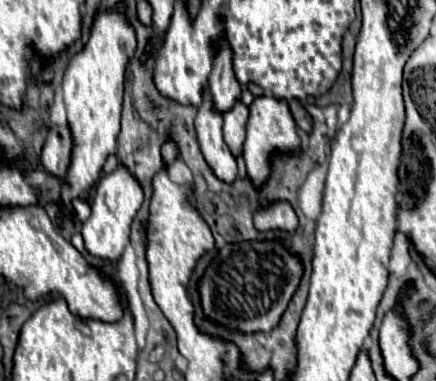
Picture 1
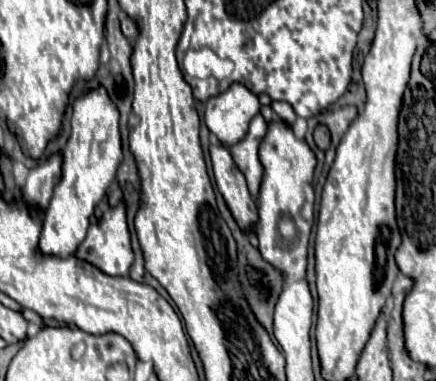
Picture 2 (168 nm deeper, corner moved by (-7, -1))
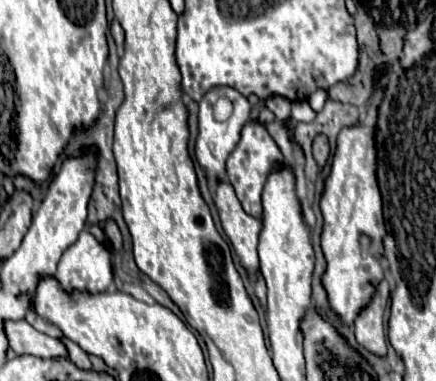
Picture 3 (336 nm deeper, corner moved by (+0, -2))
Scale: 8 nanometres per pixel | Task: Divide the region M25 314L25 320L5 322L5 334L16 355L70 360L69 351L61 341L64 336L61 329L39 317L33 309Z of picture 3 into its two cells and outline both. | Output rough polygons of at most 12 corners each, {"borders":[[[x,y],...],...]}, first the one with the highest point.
{"borders":[[[33,309],[25,314],[25,320],[37,331],[53,338],[62,338],[59,327],[39,317]],[[26,320],[4,328],[17,356],[70,360],[61,338],[37,331]]]}

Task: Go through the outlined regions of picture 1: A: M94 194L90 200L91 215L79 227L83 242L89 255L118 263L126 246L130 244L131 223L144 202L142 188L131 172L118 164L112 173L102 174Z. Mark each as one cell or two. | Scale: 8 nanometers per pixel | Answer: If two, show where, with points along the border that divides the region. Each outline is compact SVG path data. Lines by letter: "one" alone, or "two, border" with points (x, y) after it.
A: one

